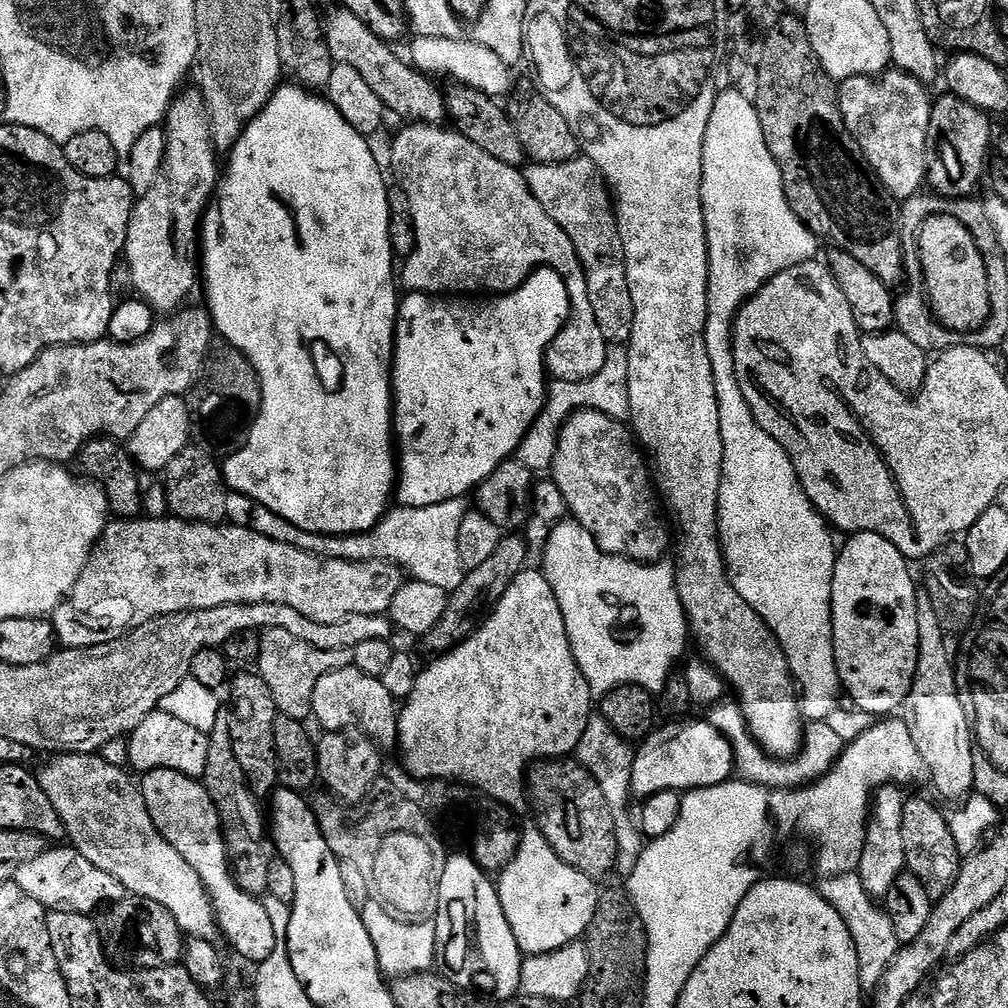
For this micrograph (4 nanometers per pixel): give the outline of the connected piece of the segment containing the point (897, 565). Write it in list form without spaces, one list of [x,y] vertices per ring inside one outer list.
[[[873,532],[849,535],[839,549],[833,572],[832,628],[833,656],[843,691],[857,709],[875,718],[888,718],[899,713],[912,689],[918,666],[918,606],[916,580],[908,569],[910,560],[886,538]]]

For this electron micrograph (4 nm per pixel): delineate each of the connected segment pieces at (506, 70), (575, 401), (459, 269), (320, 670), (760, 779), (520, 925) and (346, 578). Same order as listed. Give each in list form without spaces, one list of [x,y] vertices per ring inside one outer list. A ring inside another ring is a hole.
[[[416,36],[412,44],[412,56],[410,63],[418,72],[424,73],[429,78],[436,76],[445,76],[448,80],[454,81],[457,85],[473,88],[480,91],[482,95],[488,95],[493,98],[501,98],[512,88],[513,69],[494,50],[486,46],[477,44],[471,39],[457,38],[450,40],[448,38],[438,38],[437,36]]]
[[[609,351],[602,370],[598,370],[598,374],[594,374],[594,378],[586,378],[582,382],[552,380],[546,388],[544,408],[516,448],[514,458],[520,464],[526,465],[534,474],[547,473],[552,467],[562,426],[575,412],[583,412],[585,408],[613,416],[621,422],[629,419],[627,351]]]
[[[409,123],[392,140],[392,168],[400,179],[400,188],[408,199],[408,208],[412,211],[412,228],[416,231],[416,245],[404,264],[404,284],[412,294],[503,294],[519,288],[538,268],[545,266],[559,269],[566,254],[572,252],[572,243],[567,234],[546,214],[546,210],[534,199],[528,184],[524,181],[524,173],[519,167],[512,167],[470,142],[457,130],[448,126],[431,126],[428,124]]]
[[[267,629],[260,638],[258,675],[269,687],[277,713],[288,716],[291,720],[307,721],[312,716],[314,686],[318,686],[318,682],[326,674],[345,668],[341,656],[342,653],[338,650],[309,650],[306,642],[296,640],[294,634],[286,634],[286,630]]]
[[[724,699],[707,709],[708,724],[730,741],[732,748],[733,775],[744,784],[760,785],[767,790],[792,791],[818,781],[833,767],[846,744],[833,732],[825,721],[810,722],[804,731],[804,741],[795,757],[778,759],[769,756],[748,730],[748,723],[737,701]]]
[[[554,855],[547,859],[528,860],[517,872],[504,870],[498,876],[500,905],[516,945],[525,957],[544,955],[577,943],[596,913],[598,891],[592,885],[593,877],[584,876]]]
[[[133,518],[127,521],[128,544],[116,540],[112,545],[101,543],[95,549],[94,568],[96,572],[88,570],[83,573],[82,586],[72,589],[70,602],[63,605],[60,616],[60,628],[55,629],[56,639],[64,648],[84,648],[98,646],[100,643],[114,642],[122,638],[128,632],[134,631],[138,626],[150,622],[155,616],[169,616],[179,612],[193,612],[194,610],[210,610],[214,606],[226,606],[227,604],[277,604],[278,606],[290,606],[290,610],[298,610],[310,620],[310,622],[322,622],[333,624],[342,622],[342,618],[350,618],[354,614],[370,614],[371,616],[383,616],[389,611],[394,596],[406,581],[406,576],[397,565],[388,563],[387,560],[362,560],[359,558],[348,558],[352,560],[331,560],[328,556],[315,556],[312,552],[303,552],[292,544],[283,544],[280,540],[271,540],[260,532],[252,532],[251,527],[213,526],[211,524],[192,523],[186,520],[167,518],[168,520],[142,520]]]

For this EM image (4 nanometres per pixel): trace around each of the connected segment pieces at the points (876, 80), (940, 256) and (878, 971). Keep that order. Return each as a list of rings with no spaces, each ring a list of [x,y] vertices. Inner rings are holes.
[[[887,70],[877,76],[850,77],[839,81],[838,84],[840,113],[846,122],[846,130],[850,130],[854,142],[858,142],[868,167],[874,173],[881,189],[889,197],[892,195],[896,202],[910,199],[926,184],[928,131],[934,100],[931,95],[928,97],[928,92],[924,88],[927,87],[921,81],[915,80],[910,73],[899,70]]]
[[[948,214],[926,219],[918,234],[917,255],[923,268],[925,292],[937,323],[954,332],[974,332],[987,322],[990,312],[985,255],[962,223]]]
[[[859,873],[823,877],[817,883],[816,889],[821,898],[829,902],[839,917],[846,922],[847,929],[855,944],[855,954],[858,957],[858,976],[861,989],[873,991],[882,974],[888,969],[890,961],[896,957],[900,949],[897,934],[890,923],[887,911],[884,911],[862,886]]]

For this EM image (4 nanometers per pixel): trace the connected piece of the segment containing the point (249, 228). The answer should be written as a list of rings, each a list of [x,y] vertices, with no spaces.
[[[281,86],[276,93],[268,99],[268,104],[254,117],[244,128],[244,133],[238,138],[238,142],[230,150],[232,156],[228,160],[228,177],[219,181],[214,193],[214,199],[209,203],[208,211],[204,214],[202,221],[202,280],[208,283],[208,301],[206,307],[211,315],[212,322],[217,333],[225,336],[227,343],[233,348],[237,348],[244,357],[252,364],[252,369],[256,372],[256,377],[260,380],[260,412],[256,416],[256,421],[252,423],[252,428],[248,432],[248,439],[243,441],[242,446],[237,447],[231,453],[228,461],[222,464],[223,479],[231,491],[241,492],[255,501],[262,509],[269,508],[276,516],[281,516],[288,524],[293,524],[296,528],[301,528],[304,532],[321,532],[324,536],[344,536],[352,538],[357,534],[371,532],[374,525],[382,519],[384,513],[389,511],[390,503],[394,496],[394,485],[398,480],[398,464],[392,460],[392,448],[394,452],[394,393],[392,391],[392,361],[394,359],[394,300],[396,294],[396,284],[392,281],[392,236],[388,231],[392,228],[392,212],[384,205],[384,176],[380,173],[380,168],[376,165],[376,156],[372,153],[372,148],[368,145],[369,137],[363,132],[354,130],[350,126],[347,118],[340,113],[336,105],[327,99],[319,100],[319,95],[313,94],[305,87],[301,86]]]

